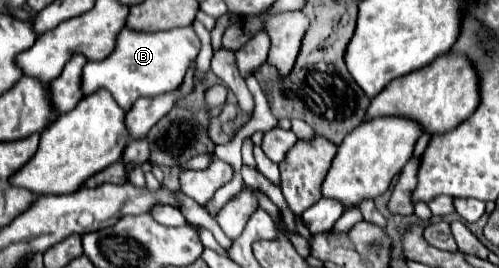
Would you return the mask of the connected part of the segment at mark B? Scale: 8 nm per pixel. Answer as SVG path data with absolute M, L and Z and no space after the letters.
M192 26L170 28L164 32L138 32L124 28L116 42L116 50L108 58L100 62L88 62L84 66L82 90L84 94L92 94L98 88L106 88L120 108L130 110L136 98L176 90L182 84L184 74L196 60L198 52L200 52L200 40Z

